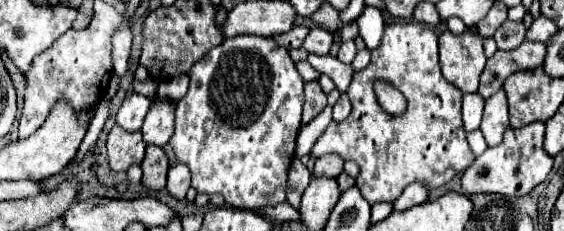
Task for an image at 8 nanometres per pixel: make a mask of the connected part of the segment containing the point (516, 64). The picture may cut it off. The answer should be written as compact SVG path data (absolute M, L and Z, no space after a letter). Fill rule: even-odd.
M524 41L520 47L512 51L496 51L496 55L490 57L486 63L486 69L480 77L478 93L486 99L492 97L510 75L542 67L544 57L546 57L546 45L532 41Z

